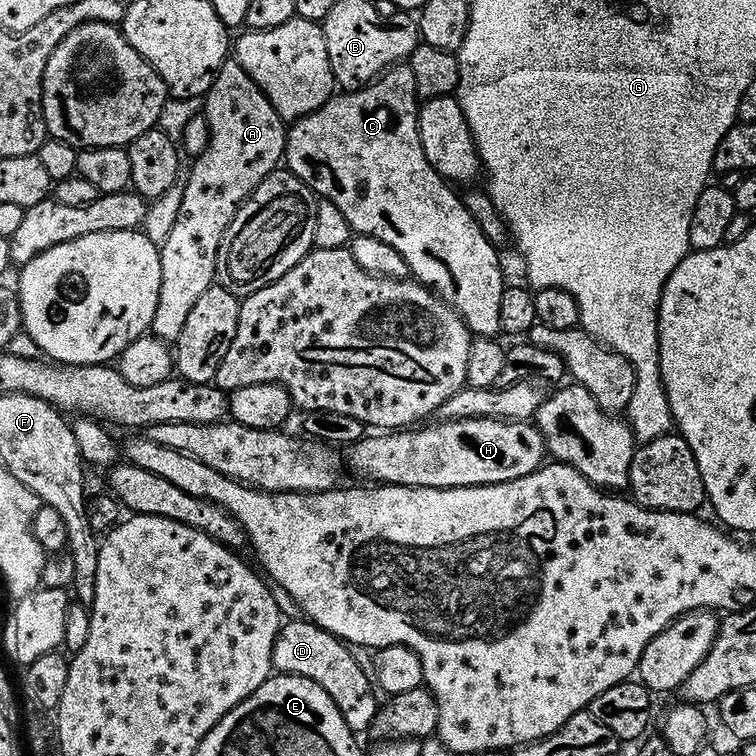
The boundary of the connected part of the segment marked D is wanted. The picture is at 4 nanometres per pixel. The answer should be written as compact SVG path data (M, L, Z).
M303 619L296 620L293 624L285 623L281 627L280 634L276 638L276 645L272 651L272 667L277 673L285 676L301 676L307 680L313 680L315 684L320 685L325 692L332 695L336 705L340 707L340 711L345 713L348 723L356 726L364 716L364 711L368 708L368 680L370 684L370 676L360 669L358 661L352 657L353 649L341 640L337 640L324 629L320 629L318 625L305 622Z

